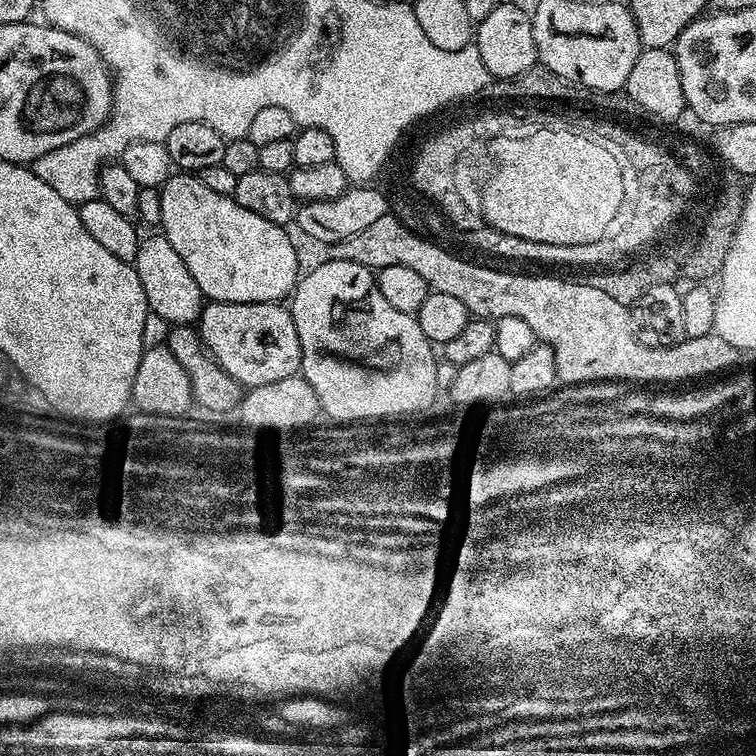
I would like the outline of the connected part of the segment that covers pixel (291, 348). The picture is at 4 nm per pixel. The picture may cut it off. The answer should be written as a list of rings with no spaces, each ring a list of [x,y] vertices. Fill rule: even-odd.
[[[213,300],[200,309],[198,331],[200,340],[218,366],[249,389],[282,382],[282,378],[290,378],[300,372],[298,330],[294,330],[294,318],[283,303],[247,304]]]

